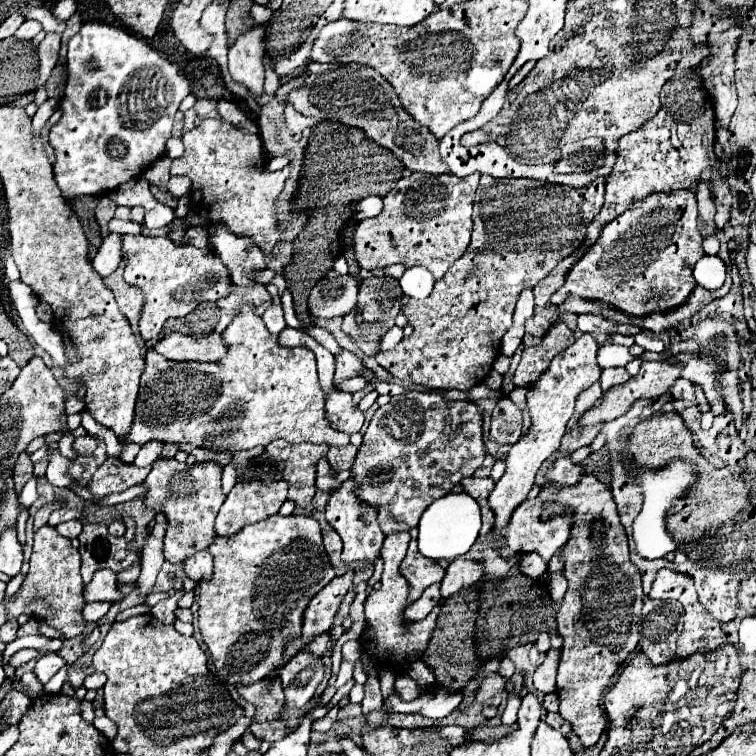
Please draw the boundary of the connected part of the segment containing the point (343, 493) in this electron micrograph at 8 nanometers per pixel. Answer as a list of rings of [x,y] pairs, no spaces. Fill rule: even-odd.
[[[348,478],[346,482],[340,484],[340,488],[336,488],[326,504],[326,520],[334,526],[334,530],[340,534],[342,542],[344,542],[344,550],[342,550],[342,560],[346,564],[352,562],[360,562],[364,566],[372,566],[376,562],[376,558],[380,558],[380,548],[384,542],[384,534],[380,530],[378,524],[378,510],[376,506],[366,506],[358,494],[356,494],[358,486],[352,478]]]

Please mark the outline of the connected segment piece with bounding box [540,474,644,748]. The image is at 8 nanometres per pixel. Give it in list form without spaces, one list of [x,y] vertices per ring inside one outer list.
[[[586,474],[580,484],[572,488],[562,488],[560,492],[548,492],[548,486],[542,486],[540,498],[544,504],[560,502],[574,508],[574,526],[570,542],[562,548],[564,556],[564,574],[568,578],[568,590],[562,602],[562,608],[556,616],[558,634],[564,638],[560,668],[558,668],[558,698],[560,698],[560,716],[568,720],[574,732],[580,736],[586,748],[594,746],[600,734],[606,728],[606,716],[602,708],[602,692],[614,682],[618,668],[624,660],[636,650],[640,640],[640,616],[642,616],[642,574],[630,562],[628,538],[624,526],[620,524],[612,492],[596,478]]]

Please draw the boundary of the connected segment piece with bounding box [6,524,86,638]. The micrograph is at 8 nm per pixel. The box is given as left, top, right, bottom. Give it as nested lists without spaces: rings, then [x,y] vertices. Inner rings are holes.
[[[42,526],[34,534],[34,552],[30,558],[30,572],[18,594],[6,598],[12,602],[8,608],[8,618],[18,618],[20,614],[36,616],[56,630],[64,632],[64,638],[74,638],[84,634],[84,582],[80,576],[80,552],[70,544],[68,538],[60,536],[56,528]]]

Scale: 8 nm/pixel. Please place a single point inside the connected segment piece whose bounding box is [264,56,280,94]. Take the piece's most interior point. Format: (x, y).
(271, 86)

